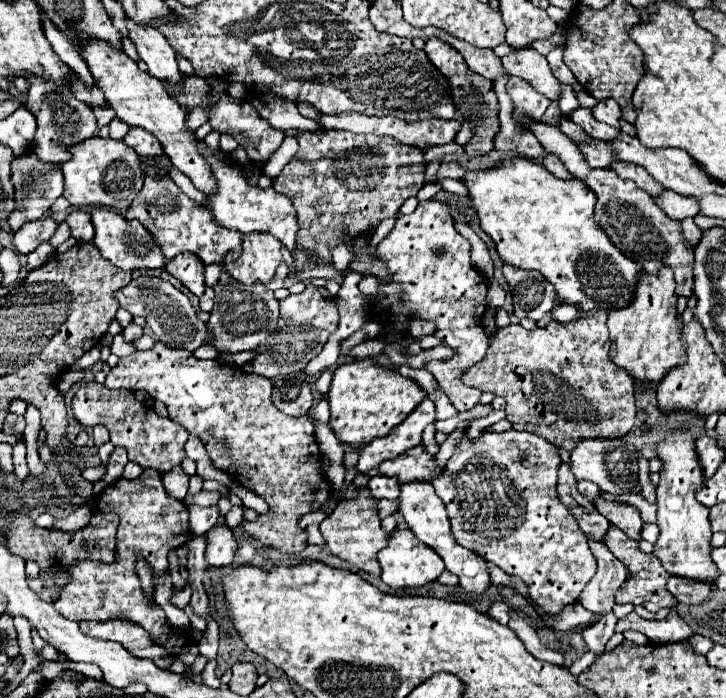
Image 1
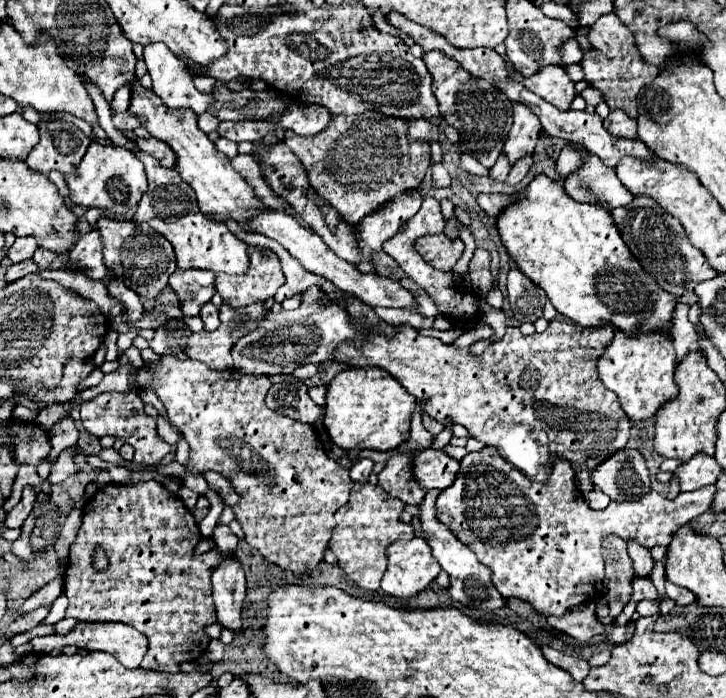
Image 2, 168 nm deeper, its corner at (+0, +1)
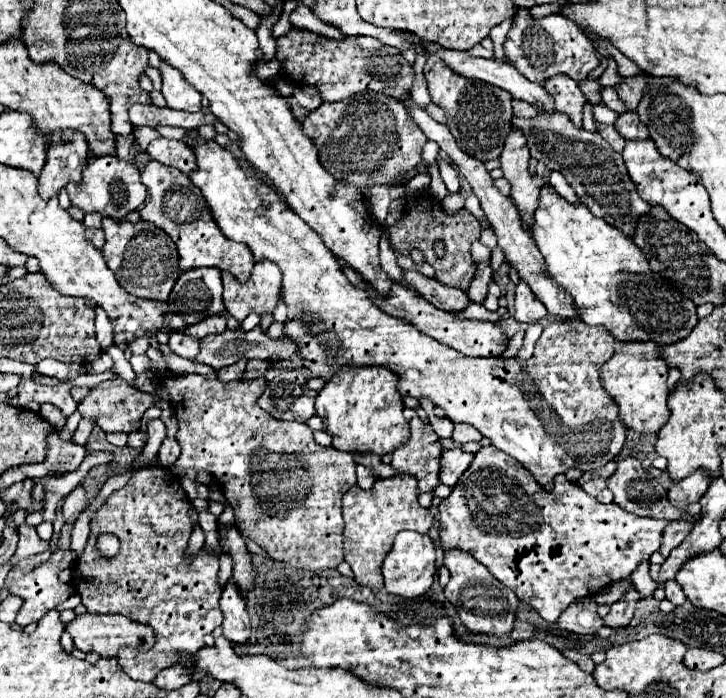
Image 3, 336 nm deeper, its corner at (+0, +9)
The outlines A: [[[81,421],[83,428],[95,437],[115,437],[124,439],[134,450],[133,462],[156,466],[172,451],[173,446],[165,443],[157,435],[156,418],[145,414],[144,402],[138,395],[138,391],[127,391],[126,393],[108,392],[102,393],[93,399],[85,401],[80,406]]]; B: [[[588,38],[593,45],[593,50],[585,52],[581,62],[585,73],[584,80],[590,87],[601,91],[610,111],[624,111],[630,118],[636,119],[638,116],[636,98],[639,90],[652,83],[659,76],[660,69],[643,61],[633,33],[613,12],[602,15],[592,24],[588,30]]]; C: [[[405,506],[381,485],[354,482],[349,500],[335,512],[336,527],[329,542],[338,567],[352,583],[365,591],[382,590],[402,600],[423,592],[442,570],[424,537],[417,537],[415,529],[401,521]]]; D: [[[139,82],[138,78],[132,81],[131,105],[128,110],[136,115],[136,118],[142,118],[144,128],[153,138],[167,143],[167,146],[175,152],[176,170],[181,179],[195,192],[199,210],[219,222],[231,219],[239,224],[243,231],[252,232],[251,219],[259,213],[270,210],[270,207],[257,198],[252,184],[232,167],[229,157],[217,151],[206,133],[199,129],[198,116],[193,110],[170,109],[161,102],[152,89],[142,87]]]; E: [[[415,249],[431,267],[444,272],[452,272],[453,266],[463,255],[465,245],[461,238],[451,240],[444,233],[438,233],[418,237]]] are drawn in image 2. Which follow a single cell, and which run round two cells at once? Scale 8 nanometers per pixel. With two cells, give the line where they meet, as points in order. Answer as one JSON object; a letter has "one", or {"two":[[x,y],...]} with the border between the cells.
{"A":"one","B":"one","C":{"two":[[415,536],[410,539],[397,539],[385,550],[387,563],[379,583],[380,589]]},"D":"one","E":"one"}

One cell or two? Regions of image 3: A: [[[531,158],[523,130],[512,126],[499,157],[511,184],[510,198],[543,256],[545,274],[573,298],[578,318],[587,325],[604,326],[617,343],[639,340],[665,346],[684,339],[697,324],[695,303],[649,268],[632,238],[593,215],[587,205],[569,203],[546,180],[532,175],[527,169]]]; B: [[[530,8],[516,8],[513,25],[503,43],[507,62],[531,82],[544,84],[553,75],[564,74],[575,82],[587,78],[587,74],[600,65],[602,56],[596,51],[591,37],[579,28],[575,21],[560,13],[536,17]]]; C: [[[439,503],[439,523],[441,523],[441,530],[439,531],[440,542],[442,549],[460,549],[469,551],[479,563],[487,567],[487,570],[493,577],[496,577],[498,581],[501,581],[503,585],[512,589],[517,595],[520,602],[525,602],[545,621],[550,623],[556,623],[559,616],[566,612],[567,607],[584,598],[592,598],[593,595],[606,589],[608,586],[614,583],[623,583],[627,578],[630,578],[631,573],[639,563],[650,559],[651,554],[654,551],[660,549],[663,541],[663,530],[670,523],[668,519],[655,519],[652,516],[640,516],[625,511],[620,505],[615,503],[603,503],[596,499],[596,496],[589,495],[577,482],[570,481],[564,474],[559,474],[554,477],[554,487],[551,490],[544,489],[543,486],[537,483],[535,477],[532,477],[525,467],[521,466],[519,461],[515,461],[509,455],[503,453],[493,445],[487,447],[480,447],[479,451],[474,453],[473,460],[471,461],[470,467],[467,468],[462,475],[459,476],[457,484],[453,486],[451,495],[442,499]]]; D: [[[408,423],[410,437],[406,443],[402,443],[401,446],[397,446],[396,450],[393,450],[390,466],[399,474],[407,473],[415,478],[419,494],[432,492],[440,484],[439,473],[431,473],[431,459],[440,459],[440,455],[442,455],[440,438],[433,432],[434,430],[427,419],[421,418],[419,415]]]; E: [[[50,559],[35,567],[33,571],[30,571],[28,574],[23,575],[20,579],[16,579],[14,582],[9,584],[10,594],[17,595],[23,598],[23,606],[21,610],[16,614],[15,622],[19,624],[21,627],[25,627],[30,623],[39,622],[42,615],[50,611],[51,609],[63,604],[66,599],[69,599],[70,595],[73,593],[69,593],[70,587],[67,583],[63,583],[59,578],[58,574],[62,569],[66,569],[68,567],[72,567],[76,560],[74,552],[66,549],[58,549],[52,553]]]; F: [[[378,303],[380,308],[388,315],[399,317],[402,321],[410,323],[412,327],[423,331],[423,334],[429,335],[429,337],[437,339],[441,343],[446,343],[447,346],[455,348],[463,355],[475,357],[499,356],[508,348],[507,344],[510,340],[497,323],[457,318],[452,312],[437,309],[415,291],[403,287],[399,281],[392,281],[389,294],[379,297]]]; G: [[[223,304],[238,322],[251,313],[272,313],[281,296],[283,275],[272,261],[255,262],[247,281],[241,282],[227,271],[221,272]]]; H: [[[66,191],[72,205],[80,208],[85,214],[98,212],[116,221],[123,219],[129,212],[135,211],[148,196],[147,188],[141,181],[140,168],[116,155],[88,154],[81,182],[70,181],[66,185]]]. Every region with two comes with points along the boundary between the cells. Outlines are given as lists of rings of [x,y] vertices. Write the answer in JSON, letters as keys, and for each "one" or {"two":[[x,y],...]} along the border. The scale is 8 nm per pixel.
{"A":{"two":[[547,183],[539,190],[538,205],[534,210],[531,223],[527,227],[528,229]]},"B":"one","C":"one","D":"one","E":"one","F":"one","G":"one","H":"one"}

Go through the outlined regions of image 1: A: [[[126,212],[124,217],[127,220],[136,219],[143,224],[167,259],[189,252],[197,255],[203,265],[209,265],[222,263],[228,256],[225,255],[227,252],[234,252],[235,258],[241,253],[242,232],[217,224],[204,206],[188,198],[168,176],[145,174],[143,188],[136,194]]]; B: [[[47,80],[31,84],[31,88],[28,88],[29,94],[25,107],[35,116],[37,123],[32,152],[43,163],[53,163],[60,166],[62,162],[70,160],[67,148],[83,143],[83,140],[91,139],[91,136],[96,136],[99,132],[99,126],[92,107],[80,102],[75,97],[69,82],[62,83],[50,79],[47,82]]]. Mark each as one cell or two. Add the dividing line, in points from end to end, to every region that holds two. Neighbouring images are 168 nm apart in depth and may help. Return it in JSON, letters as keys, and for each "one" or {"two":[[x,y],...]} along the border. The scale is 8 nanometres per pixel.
{"A":"one","B":"one"}

